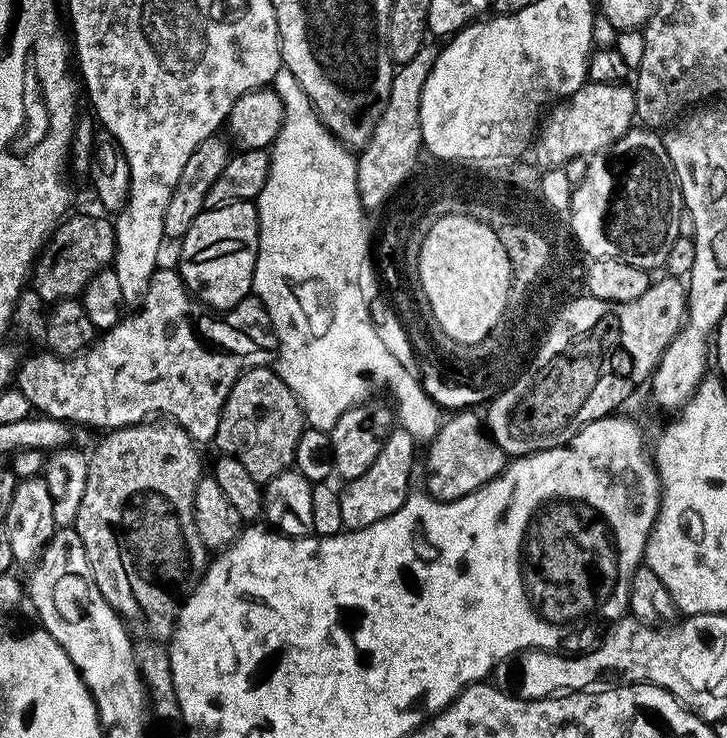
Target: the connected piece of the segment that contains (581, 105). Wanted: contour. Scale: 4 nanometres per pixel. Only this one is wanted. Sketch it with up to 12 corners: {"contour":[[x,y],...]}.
{"contour":[[586,82],[543,117],[535,163],[563,169],[633,127],[627,83]]}

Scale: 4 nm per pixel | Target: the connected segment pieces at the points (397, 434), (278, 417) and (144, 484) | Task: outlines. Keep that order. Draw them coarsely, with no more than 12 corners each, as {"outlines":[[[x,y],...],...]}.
{"outlines":[[[393,427],[366,474],[339,489],[345,529],[408,501],[417,440]],[[275,367],[236,379],[214,444],[263,486],[305,427]],[[114,428],[74,527],[102,598],[164,642],[210,552],[197,441]]]}

